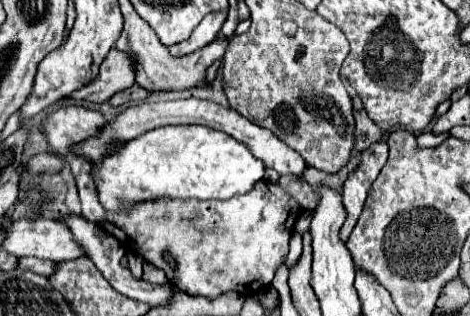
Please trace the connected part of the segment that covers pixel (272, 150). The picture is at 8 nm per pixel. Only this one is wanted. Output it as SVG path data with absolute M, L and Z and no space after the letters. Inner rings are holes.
M196 98L174 100L174 102L142 102L142 104L130 106L124 112L120 112L114 122L108 122L108 126L102 126L96 132L96 136L86 138L84 142L78 142L76 146L72 146L72 154L80 154L80 158L88 158L90 162L98 162L110 148L114 148L118 144L124 144L124 142L128 142L132 138L138 138L140 134L144 134L148 130L154 130L158 126L166 126L166 124L204 124L204 126L210 126L214 130L226 132L232 138L236 138L238 142L242 142L244 146L248 146L248 150L258 160L262 160L268 168L274 168L278 174L294 174L294 176L300 176L302 170L304 170L304 166L306 166L304 158L298 152L294 152L288 144L284 144L270 130L256 126L254 122L250 122L244 116L240 116L232 108L224 108L224 106L216 104L216 102L196 100Z

